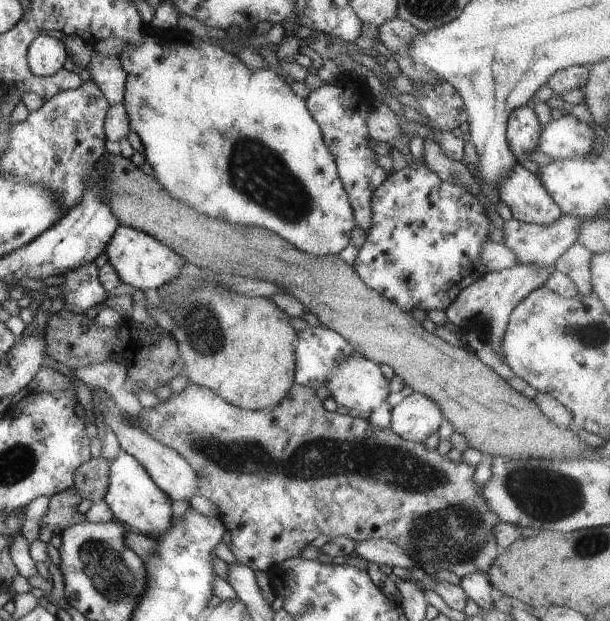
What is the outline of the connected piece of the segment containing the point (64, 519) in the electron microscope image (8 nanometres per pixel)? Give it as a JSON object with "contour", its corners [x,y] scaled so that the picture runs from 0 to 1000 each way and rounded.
{"contour":[[[108,787],[102,794],[85,799],[79,816],[79,826],[72,829],[72,836],[66,839],[69,850],[85,845],[92,849],[92,855],[105,855],[108,849],[133,842],[138,829],[128,823],[128,812],[136,805],[125,794],[125,787]]]}

